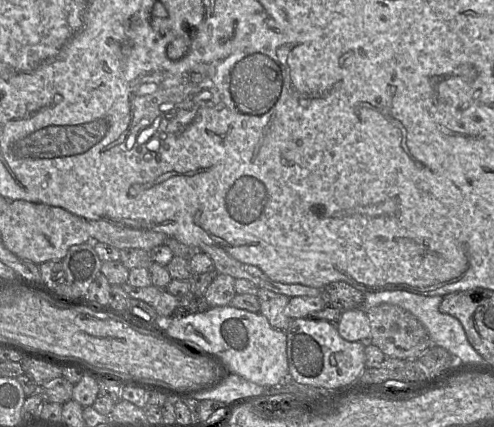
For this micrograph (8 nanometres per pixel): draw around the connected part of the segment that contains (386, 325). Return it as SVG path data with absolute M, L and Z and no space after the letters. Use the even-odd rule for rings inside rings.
M380 304L367 310L370 323L369 342L377 346L388 358L418 360L435 346L424 325L409 311L392 304Z

